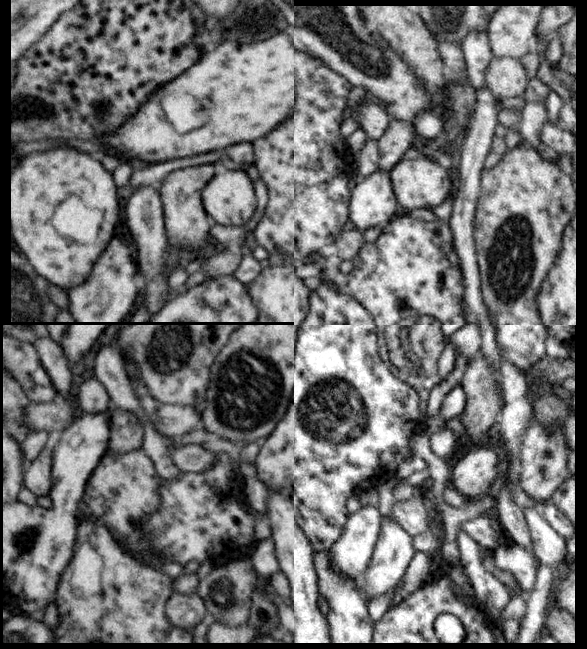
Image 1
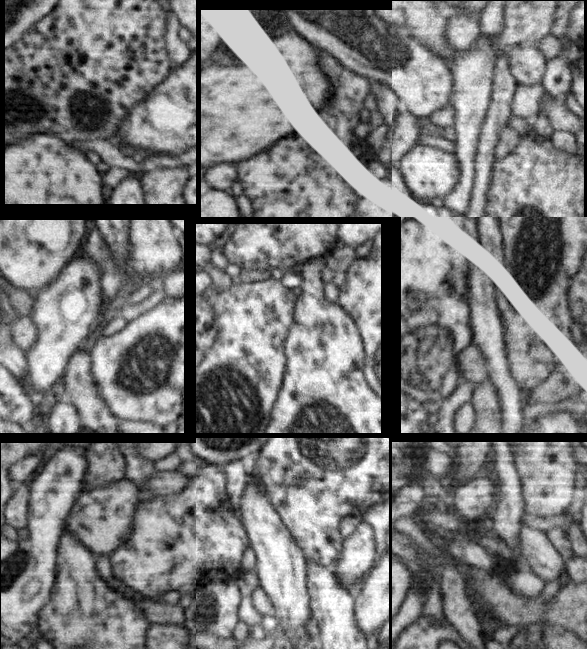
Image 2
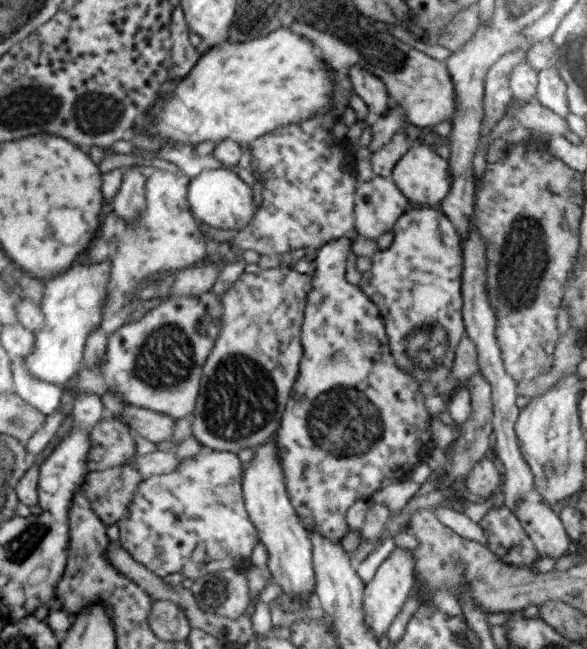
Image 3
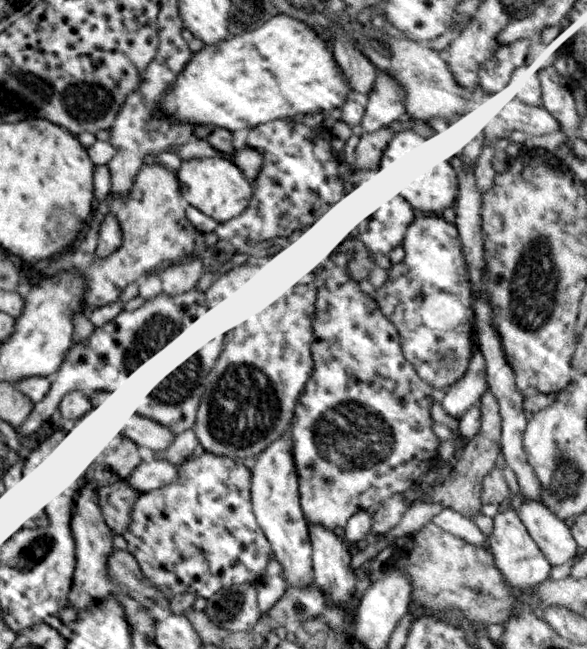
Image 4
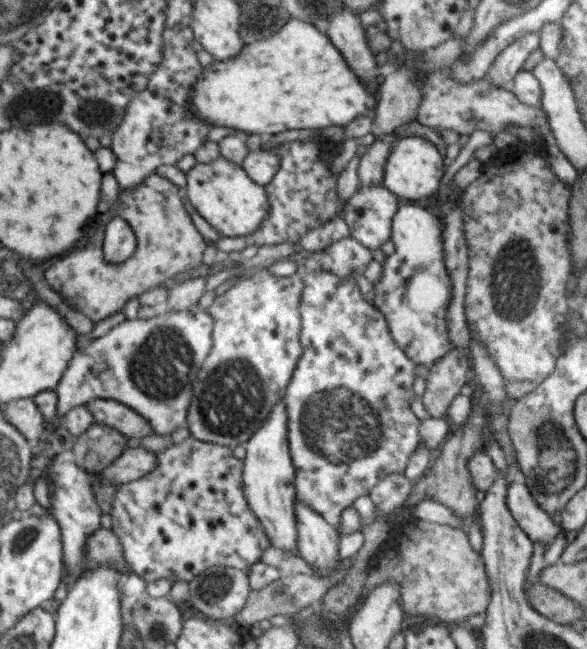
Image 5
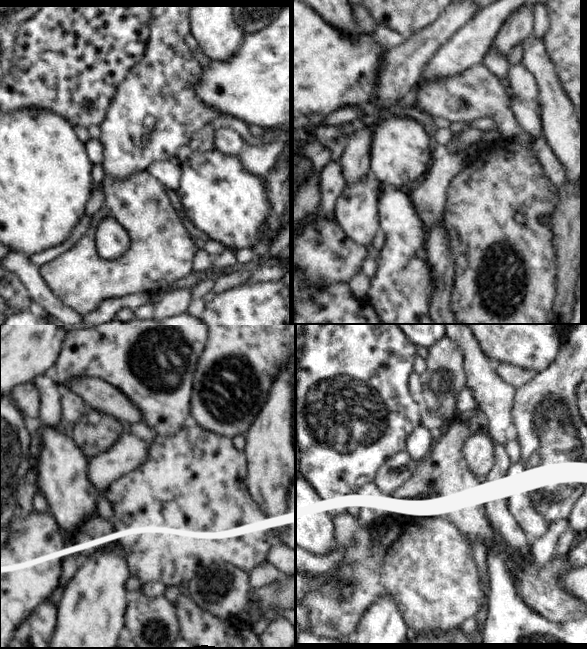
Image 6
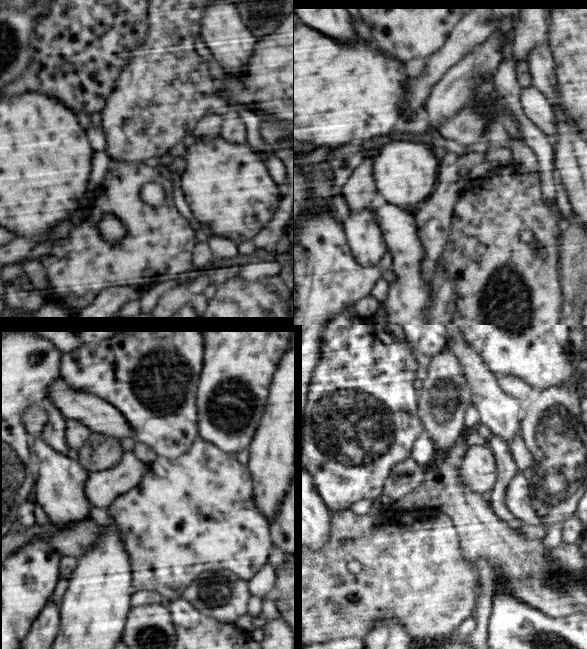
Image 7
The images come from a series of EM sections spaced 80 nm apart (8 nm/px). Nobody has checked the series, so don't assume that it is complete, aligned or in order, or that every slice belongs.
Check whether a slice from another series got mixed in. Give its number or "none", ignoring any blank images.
none

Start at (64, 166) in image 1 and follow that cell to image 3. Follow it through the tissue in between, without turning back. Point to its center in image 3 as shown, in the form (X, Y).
(24, 180)

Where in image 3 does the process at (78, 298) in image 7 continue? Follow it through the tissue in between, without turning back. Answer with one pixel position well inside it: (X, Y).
(165, 238)

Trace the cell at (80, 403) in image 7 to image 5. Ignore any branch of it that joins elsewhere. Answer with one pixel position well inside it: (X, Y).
(114, 414)

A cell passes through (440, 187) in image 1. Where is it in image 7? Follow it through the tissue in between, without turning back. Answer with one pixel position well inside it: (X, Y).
(405, 173)

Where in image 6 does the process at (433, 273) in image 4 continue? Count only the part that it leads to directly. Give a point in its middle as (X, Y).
(402, 292)

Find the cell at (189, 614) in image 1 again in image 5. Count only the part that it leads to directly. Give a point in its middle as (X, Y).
(159, 623)

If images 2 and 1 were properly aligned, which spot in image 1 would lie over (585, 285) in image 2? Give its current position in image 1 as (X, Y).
(560, 295)

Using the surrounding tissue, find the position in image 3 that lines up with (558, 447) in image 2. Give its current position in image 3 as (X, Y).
(566, 430)

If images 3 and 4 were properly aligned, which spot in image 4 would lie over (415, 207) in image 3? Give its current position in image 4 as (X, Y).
(425, 218)

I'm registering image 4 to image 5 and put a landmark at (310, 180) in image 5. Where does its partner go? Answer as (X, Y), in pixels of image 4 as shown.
(300, 169)

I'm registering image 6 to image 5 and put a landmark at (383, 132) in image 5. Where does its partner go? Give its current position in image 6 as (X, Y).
(373, 116)

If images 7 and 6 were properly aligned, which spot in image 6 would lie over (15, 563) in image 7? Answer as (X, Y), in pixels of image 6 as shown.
(14, 552)

